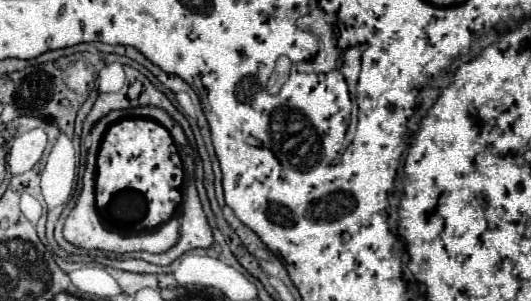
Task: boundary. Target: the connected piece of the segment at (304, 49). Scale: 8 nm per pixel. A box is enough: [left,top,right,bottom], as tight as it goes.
[291,31,317,63]

